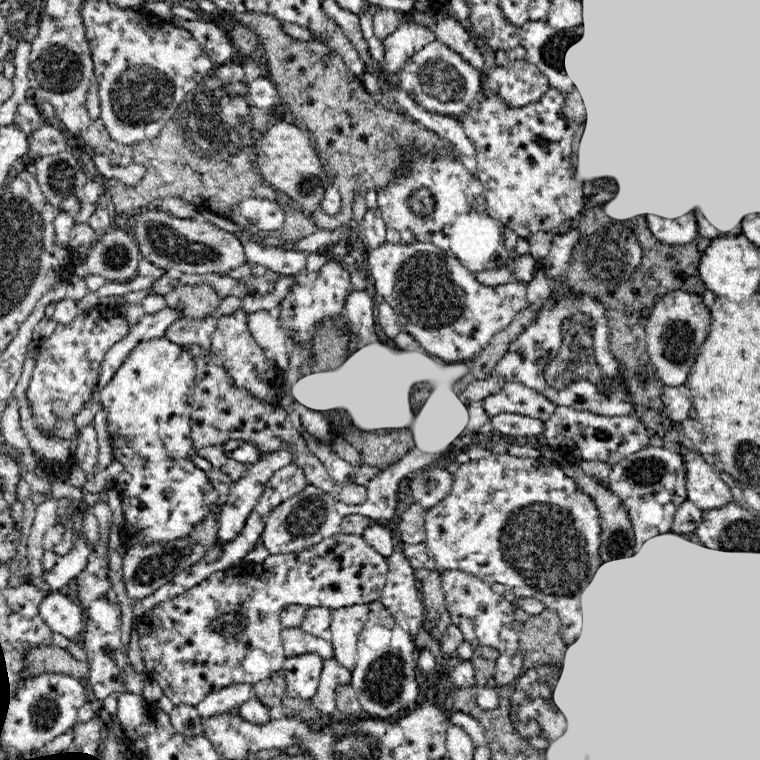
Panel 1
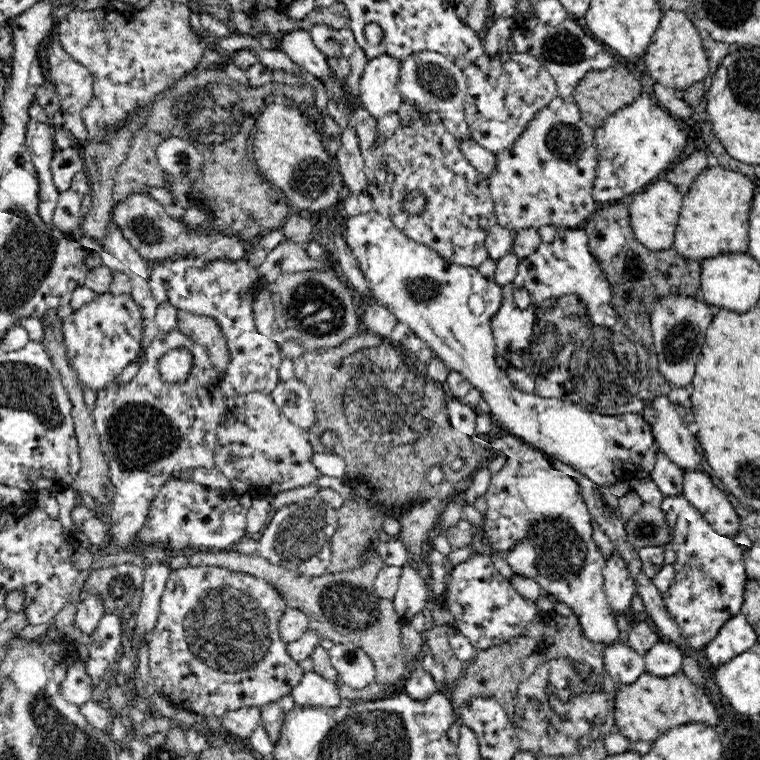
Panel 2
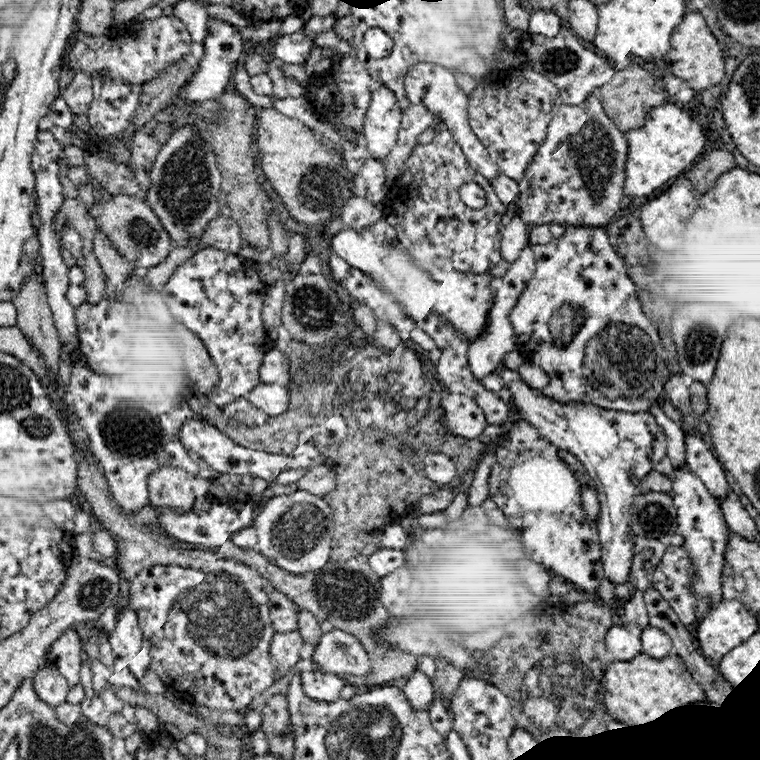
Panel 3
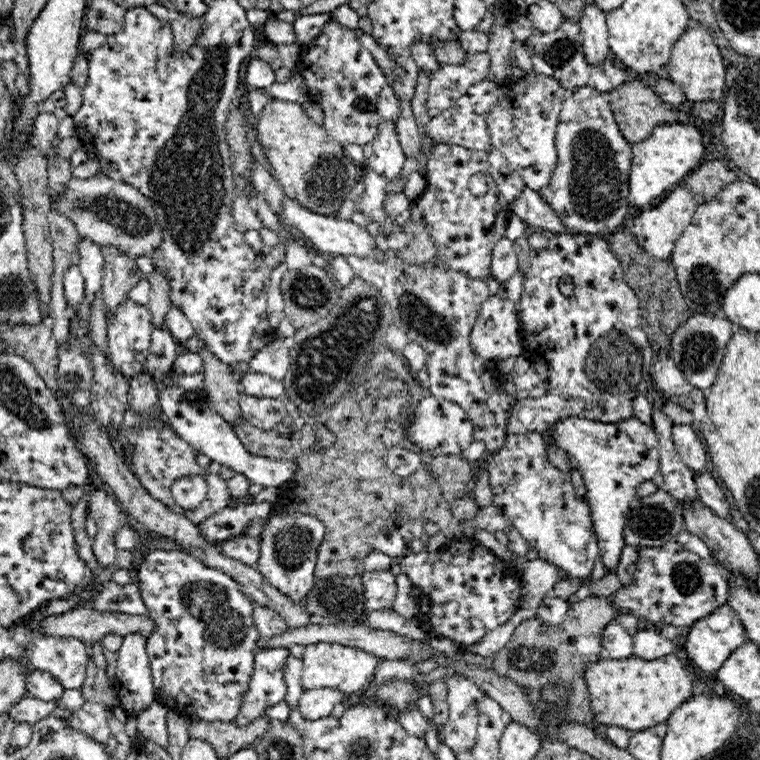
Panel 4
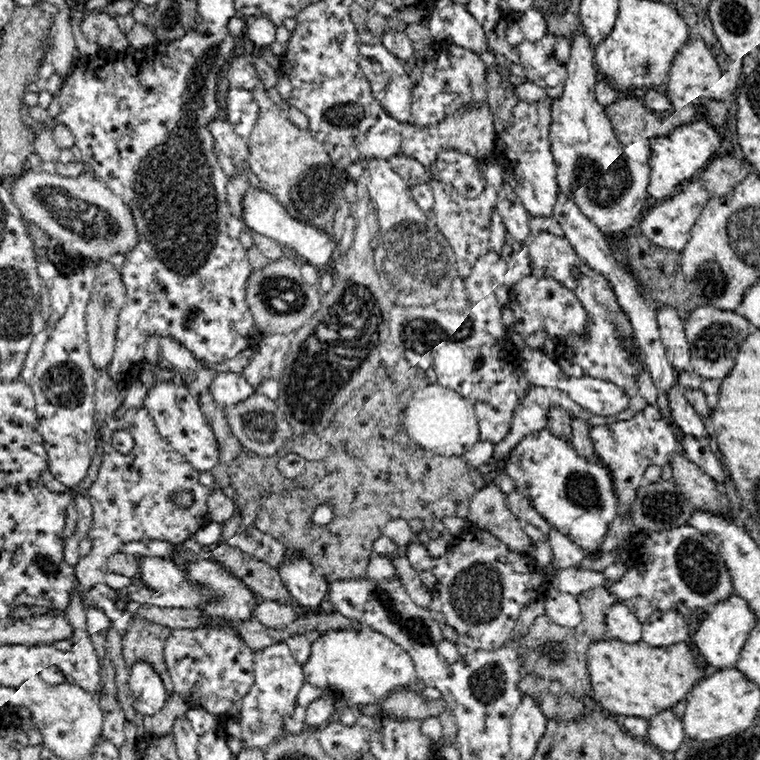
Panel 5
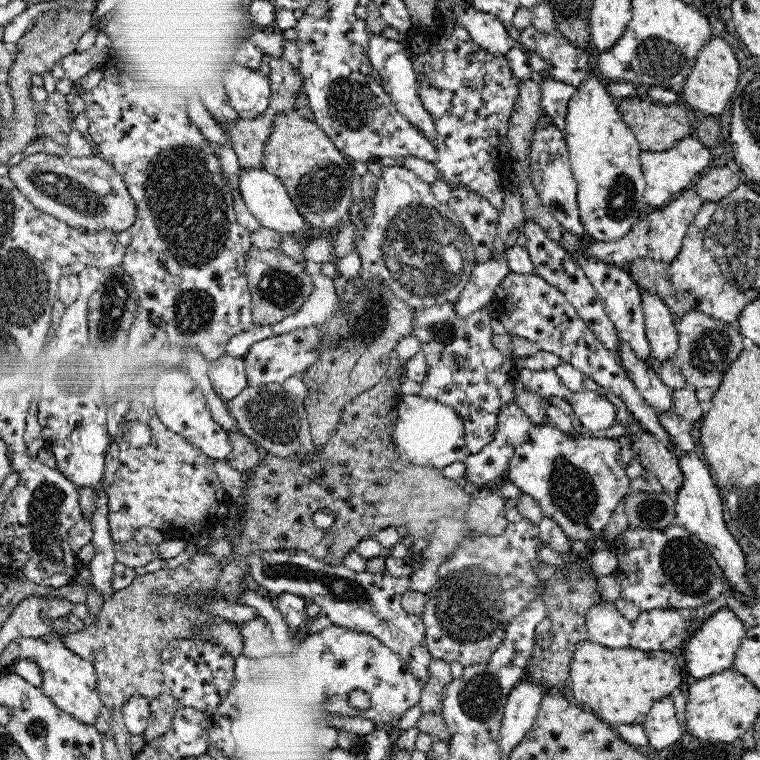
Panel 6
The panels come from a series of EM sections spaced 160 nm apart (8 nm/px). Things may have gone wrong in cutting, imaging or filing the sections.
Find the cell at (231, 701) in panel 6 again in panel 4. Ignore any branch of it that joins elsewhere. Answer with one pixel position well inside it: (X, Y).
(267, 687)

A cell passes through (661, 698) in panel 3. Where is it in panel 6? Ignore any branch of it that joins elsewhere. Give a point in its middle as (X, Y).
(620, 686)

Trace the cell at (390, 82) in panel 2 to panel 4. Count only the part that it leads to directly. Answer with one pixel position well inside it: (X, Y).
(388, 158)

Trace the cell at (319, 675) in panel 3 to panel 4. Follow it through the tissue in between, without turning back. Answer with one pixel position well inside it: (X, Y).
(315, 705)

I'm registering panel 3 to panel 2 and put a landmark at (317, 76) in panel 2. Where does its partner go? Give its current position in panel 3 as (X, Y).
(320, 87)

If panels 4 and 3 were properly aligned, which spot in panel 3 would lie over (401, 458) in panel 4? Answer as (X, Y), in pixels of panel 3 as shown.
(407, 451)

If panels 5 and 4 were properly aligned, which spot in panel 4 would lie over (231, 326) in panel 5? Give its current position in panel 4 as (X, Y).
(242, 317)

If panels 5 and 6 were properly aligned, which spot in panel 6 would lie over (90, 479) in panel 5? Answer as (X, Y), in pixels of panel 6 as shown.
(101, 470)

